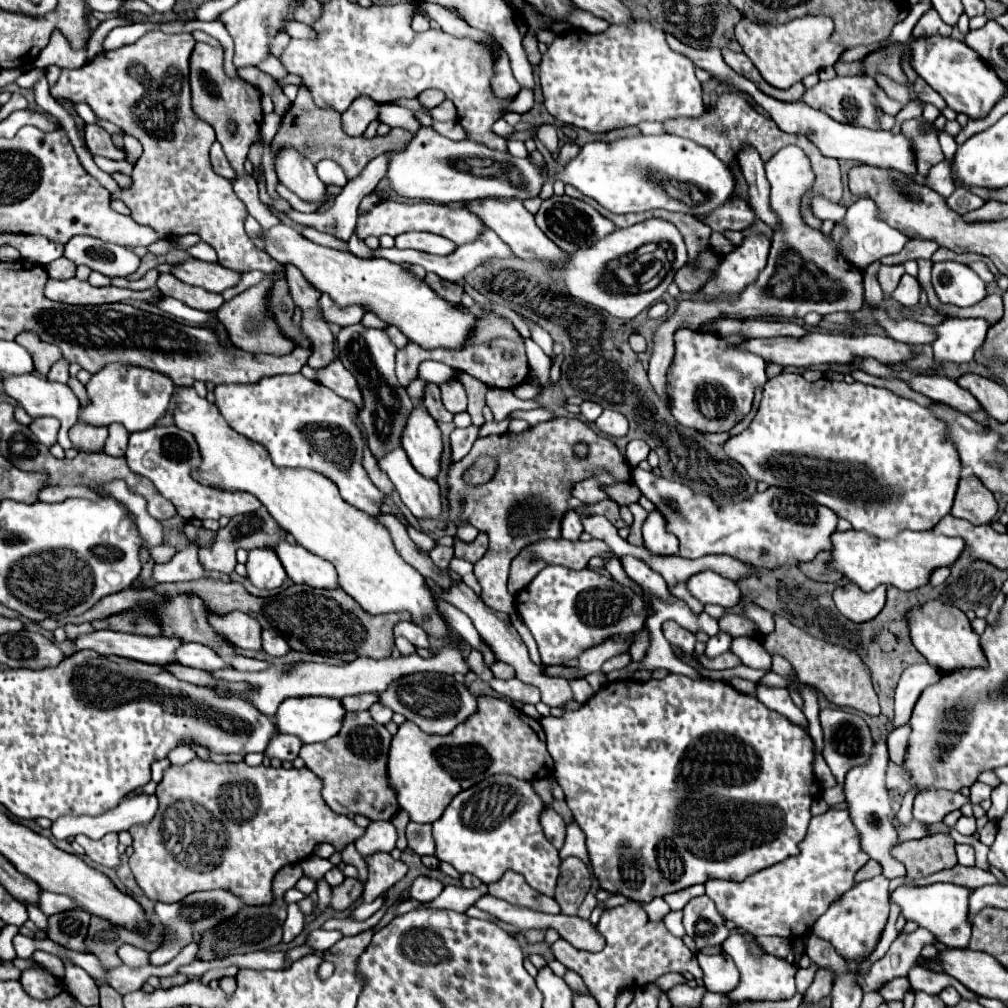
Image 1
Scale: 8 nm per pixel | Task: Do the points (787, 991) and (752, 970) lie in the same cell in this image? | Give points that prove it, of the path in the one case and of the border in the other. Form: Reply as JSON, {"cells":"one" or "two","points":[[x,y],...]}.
{"cells":"one","points":[[761,979]]}

